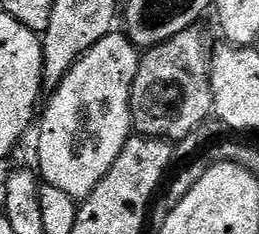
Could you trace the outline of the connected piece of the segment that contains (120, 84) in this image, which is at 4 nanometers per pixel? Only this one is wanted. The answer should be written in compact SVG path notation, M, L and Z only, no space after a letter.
M123 32L107 33L77 59L62 83L51 90L52 98L48 106L46 101L38 121L38 173L43 184L66 191L79 203L102 183L106 171L114 167L114 159L122 155L122 147L134 133L130 91L141 56L141 50Z

